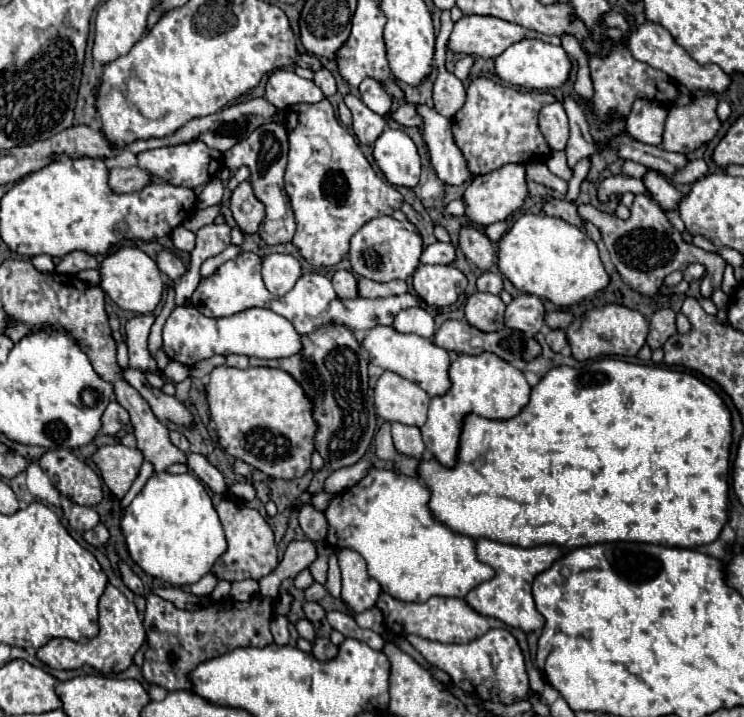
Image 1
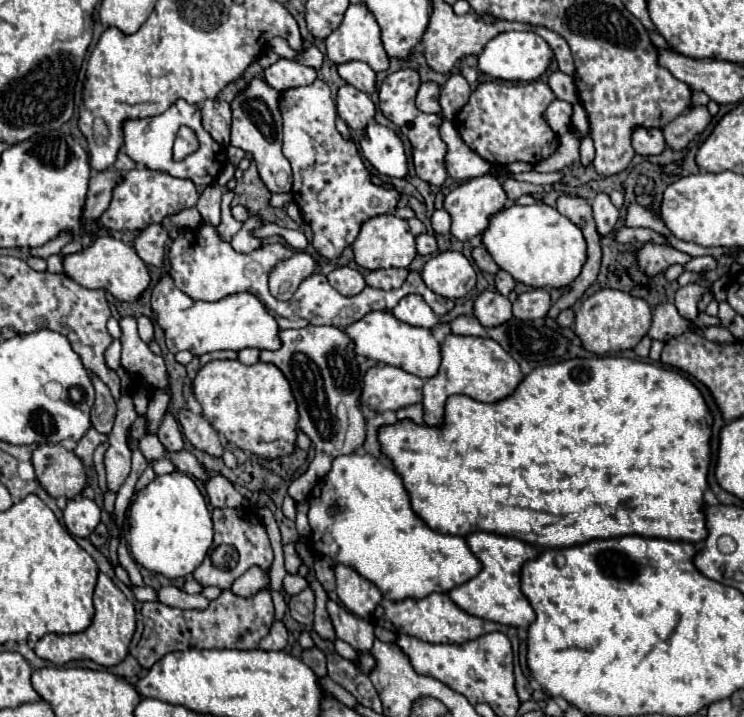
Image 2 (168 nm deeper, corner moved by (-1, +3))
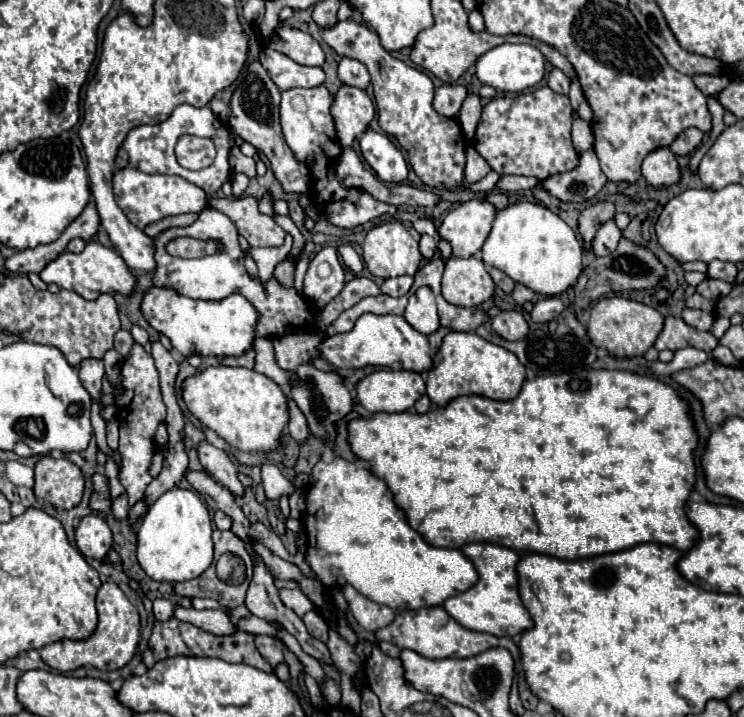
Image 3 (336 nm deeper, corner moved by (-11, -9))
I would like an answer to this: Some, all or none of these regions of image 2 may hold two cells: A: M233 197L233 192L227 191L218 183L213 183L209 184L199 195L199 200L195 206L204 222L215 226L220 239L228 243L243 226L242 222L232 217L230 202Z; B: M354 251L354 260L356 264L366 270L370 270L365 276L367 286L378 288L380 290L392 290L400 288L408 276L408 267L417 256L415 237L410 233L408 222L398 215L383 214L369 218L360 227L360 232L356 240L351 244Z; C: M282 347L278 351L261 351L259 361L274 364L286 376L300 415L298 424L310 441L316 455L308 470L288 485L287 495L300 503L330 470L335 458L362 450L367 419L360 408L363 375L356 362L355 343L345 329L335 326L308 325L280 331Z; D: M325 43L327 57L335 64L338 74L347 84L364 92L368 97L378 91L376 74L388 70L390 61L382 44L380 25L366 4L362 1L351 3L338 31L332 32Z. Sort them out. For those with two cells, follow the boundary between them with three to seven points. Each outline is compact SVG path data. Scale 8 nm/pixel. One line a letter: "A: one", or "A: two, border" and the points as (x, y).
A: two, border (226, 190), (220, 199), (220, 219), (217, 226)
B: two, border (406, 269), (389, 267), (387, 269), (378, 268), (370, 271)
C: one
D: two, border (336, 66), (356, 59), (364, 61), (377, 72)

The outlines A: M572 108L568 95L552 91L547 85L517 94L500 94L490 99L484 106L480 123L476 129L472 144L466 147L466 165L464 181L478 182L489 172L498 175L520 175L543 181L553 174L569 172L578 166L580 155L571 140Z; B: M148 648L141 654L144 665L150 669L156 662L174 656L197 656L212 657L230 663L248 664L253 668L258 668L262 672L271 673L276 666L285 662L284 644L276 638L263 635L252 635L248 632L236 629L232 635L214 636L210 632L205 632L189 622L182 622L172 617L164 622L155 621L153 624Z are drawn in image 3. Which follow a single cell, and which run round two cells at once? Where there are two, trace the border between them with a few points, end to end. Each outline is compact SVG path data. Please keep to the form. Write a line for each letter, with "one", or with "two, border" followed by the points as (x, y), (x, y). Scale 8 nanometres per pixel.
A: two, border (473, 144), (473, 148), (491, 170)
B: two, border (255, 636), (253, 638), (255, 648), (272, 669)

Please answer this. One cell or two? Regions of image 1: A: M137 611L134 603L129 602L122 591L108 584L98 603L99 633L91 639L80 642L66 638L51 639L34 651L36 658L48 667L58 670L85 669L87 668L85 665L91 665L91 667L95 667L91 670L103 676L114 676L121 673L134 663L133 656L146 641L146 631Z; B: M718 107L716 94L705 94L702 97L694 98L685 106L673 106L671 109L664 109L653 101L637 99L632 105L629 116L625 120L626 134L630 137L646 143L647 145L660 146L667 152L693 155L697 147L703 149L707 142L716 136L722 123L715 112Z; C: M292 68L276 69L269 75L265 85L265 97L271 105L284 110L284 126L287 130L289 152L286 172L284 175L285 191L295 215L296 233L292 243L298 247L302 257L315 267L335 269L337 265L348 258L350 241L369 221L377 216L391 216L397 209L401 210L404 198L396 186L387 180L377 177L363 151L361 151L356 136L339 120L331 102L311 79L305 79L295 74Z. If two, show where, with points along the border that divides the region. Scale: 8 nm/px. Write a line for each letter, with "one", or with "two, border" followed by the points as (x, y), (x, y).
A: one
B: two, border (668, 110), (663, 123), (660, 145)
C: two, border (324, 97), (317, 102), (297, 102), (283, 109)

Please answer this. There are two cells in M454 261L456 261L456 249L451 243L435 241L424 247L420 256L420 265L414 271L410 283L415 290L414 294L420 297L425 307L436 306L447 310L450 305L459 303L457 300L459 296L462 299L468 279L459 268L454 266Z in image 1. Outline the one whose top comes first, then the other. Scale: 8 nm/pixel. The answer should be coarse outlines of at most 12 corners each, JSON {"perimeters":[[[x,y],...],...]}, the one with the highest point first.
{"perimeters":[[[451,243],[424,247],[420,264],[450,265],[456,261]],[[418,265],[410,283],[425,307],[459,303],[468,279],[454,266]]]}

